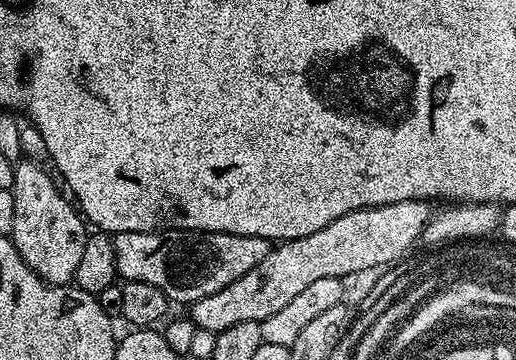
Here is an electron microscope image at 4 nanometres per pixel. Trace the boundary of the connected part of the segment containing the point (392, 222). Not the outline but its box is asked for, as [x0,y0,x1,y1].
[188,200,430,334]

